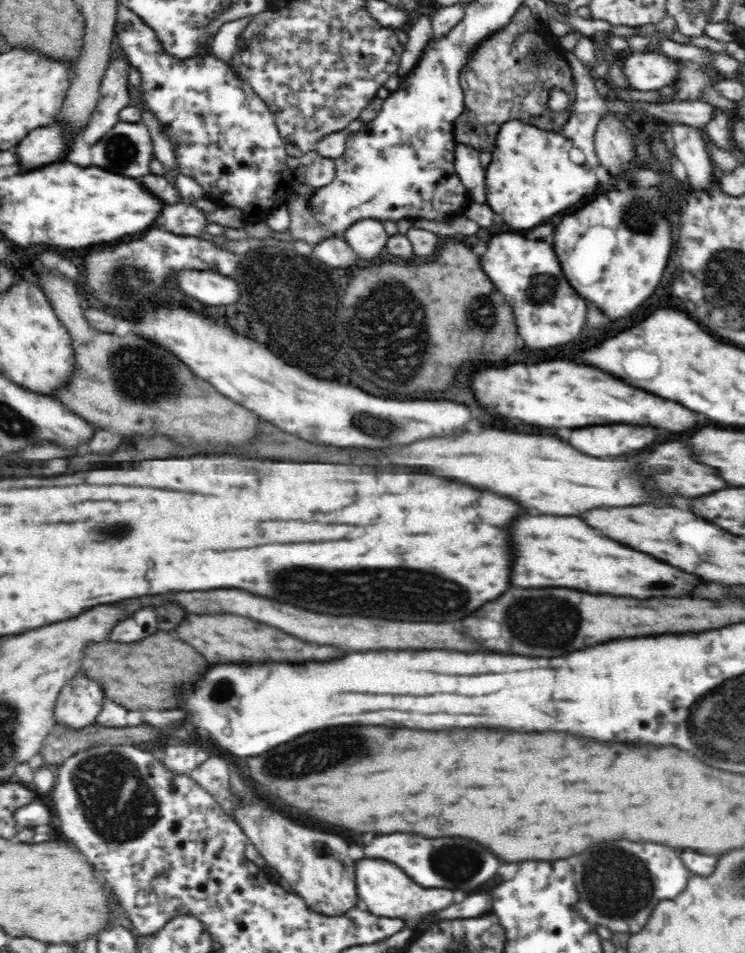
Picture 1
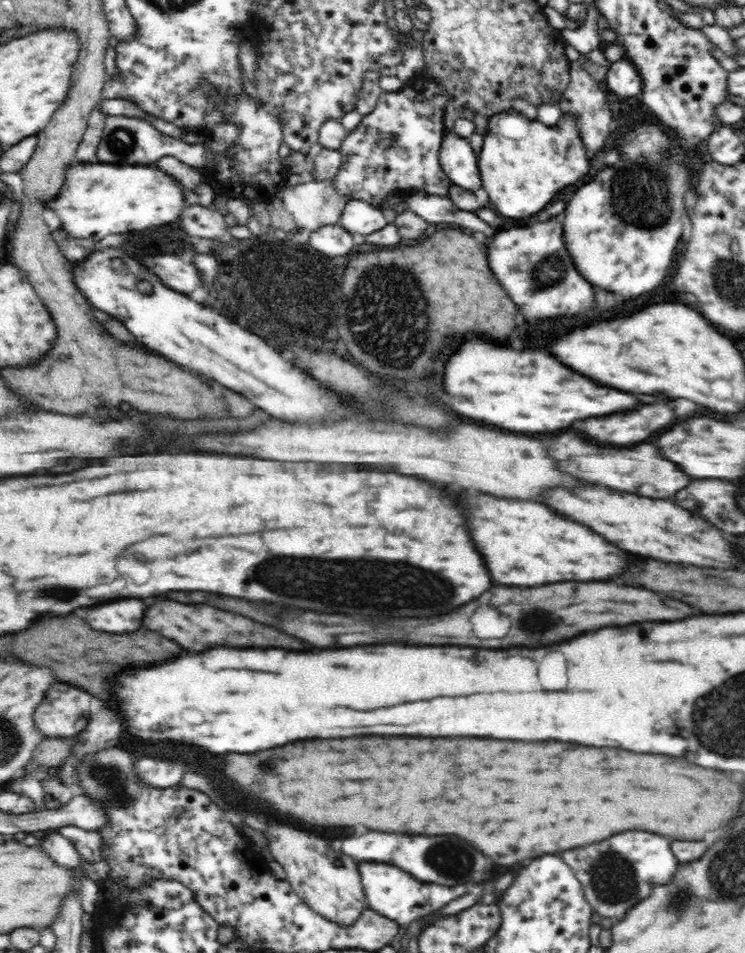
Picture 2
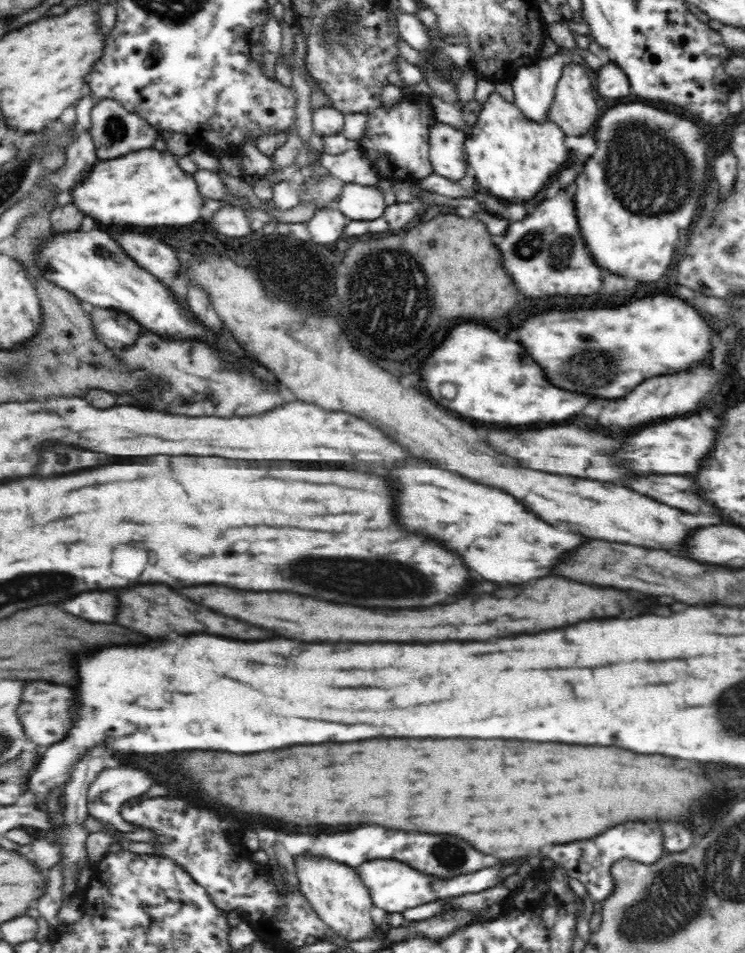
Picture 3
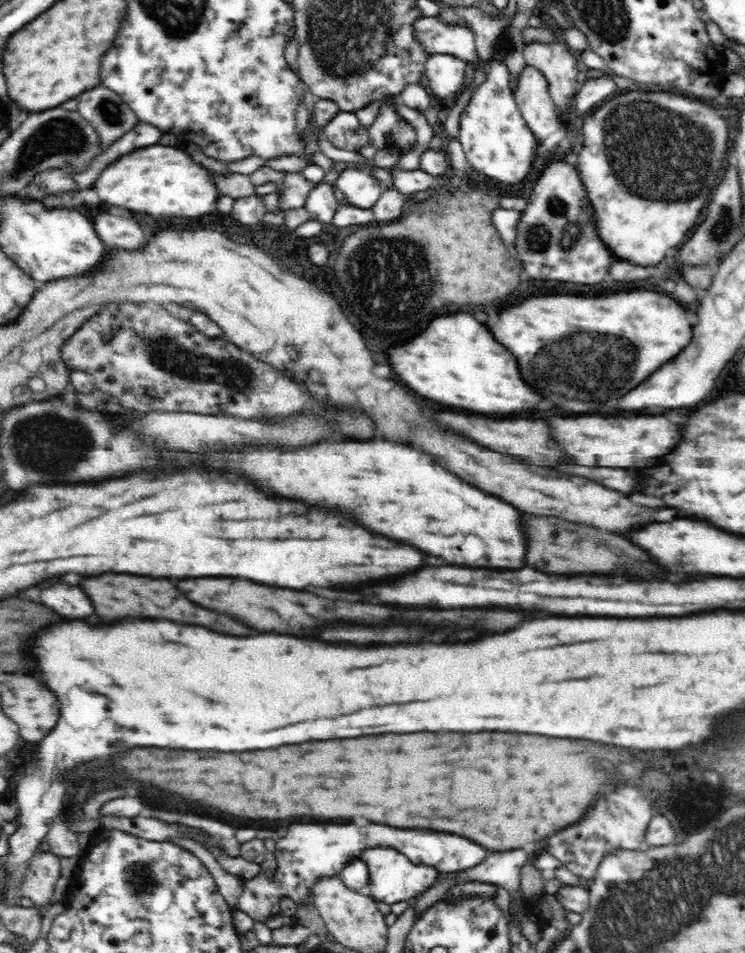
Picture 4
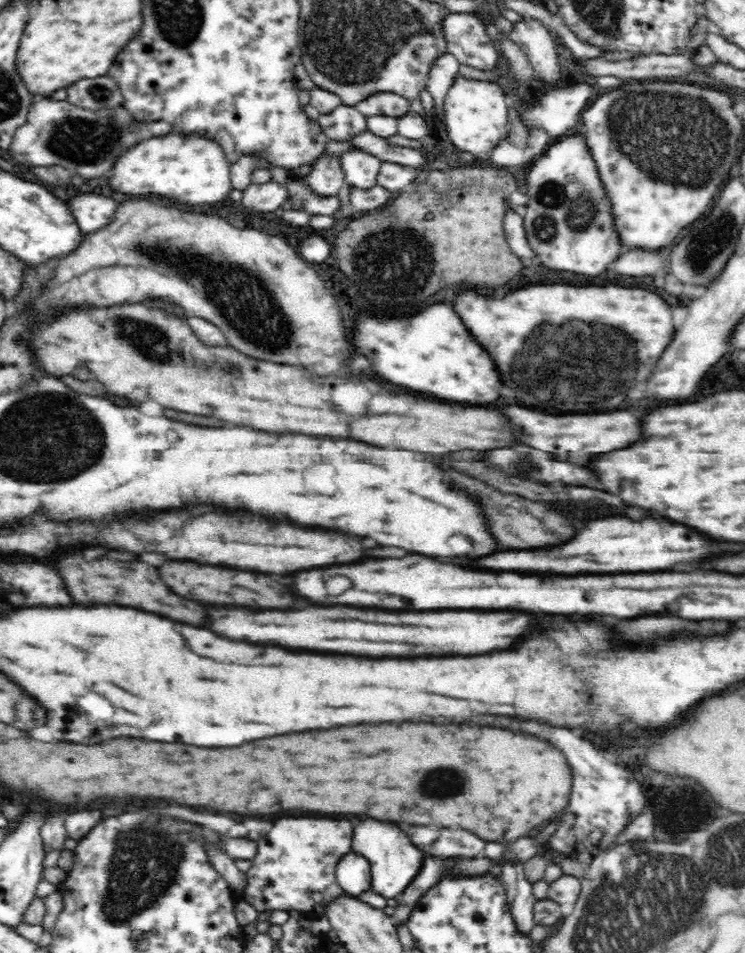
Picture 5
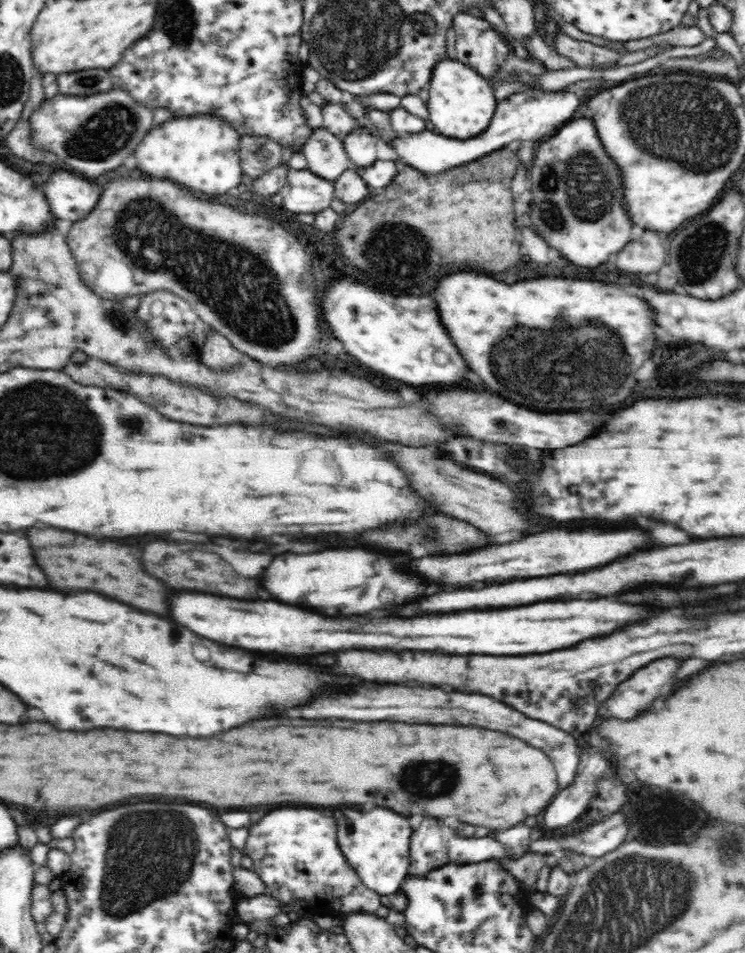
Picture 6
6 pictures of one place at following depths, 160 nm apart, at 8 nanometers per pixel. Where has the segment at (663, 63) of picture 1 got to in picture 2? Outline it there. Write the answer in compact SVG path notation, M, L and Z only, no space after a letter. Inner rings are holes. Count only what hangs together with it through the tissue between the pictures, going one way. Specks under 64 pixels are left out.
M627 60L612 63L605 78L607 87L618 96L640 96L642 92L641 78L633 64Z

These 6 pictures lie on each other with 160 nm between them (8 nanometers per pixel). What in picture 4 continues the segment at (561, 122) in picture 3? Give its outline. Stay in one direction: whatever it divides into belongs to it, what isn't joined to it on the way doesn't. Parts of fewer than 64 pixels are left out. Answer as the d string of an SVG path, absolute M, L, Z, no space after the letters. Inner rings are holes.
M564 41L526 44L523 48L526 64L540 70L548 81L548 92L560 113L570 108L570 98L578 92L577 54Z

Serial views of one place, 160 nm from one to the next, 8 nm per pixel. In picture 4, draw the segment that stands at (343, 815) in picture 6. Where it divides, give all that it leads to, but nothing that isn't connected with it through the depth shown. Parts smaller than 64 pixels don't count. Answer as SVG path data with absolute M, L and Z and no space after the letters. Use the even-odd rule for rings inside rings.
M372 848L361 852L361 859L366 864L369 872L369 887L371 897L378 902L396 904L396 902L407 902L426 892L436 880L439 872L432 866L416 863L402 856L400 852L392 848Z

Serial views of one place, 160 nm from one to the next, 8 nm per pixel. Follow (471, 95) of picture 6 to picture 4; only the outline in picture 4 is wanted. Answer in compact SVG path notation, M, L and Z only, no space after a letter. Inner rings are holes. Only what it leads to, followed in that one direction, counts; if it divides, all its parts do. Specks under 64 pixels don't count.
M490 60L486 68L488 80L472 96L470 108L460 118L460 142L471 173L487 180L516 186L532 170L538 158L538 137L528 129L526 121L510 89L510 71L503 61Z

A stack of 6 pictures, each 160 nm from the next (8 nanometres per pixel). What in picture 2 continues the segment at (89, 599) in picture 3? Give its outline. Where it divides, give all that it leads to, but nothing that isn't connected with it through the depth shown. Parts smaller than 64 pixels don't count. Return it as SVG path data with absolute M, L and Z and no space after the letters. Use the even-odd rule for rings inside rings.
M128 598L88 608L86 620L90 627L102 632L134 632L139 629L138 612L142 612L142 602L136 598Z

